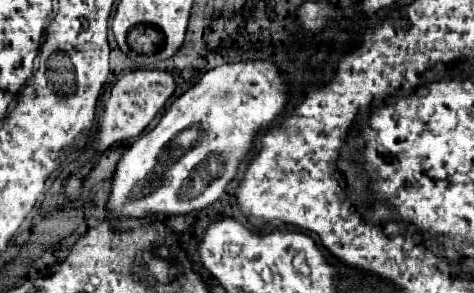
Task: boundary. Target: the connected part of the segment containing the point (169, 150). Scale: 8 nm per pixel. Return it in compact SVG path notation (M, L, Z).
M246 61L216 67L178 97L172 107L162 115L156 129L140 137L118 161L112 193L108 201L110 221L124 225L128 219L142 219L150 213L188 213L214 203L238 171L240 159L250 151L254 135L260 127L272 123L284 109L288 83L282 79L272 61Z

